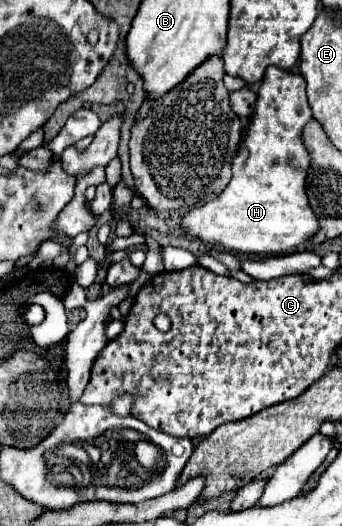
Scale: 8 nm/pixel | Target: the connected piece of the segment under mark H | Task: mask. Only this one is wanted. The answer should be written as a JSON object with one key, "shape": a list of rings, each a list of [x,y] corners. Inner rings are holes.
{"shape":[[[268,66],[242,150],[232,162],[232,180],[214,200],[182,216],[182,236],[214,246],[220,244],[236,252],[236,256],[280,256],[294,252],[318,234],[320,218],[308,206],[306,196],[306,176],[312,158],[300,138],[310,118],[304,78]]]}

